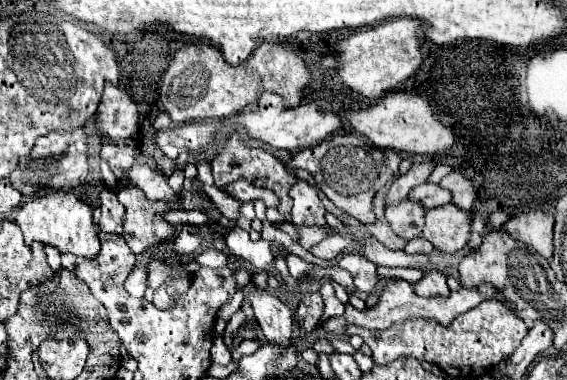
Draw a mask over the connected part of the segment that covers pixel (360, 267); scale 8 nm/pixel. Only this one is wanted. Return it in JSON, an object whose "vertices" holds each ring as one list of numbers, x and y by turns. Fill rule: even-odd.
{"vertices":[[342,253,338,257,338,267,350,271,350,275,354,277,354,285,360,291,372,293,376,283,378,283,378,275,376,275,376,265,368,259,364,259,358,253]]}

